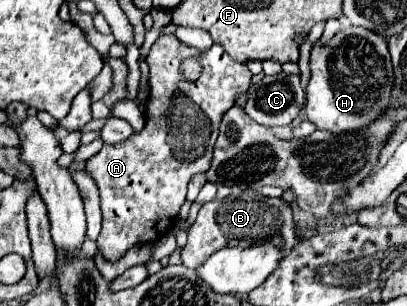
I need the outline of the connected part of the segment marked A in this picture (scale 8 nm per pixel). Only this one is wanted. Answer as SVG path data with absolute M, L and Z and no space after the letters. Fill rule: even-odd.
M162 36L154 42L146 60L150 64L150 98L146 102L144 128L132 134L124 144L104 144L98 154L86 160L86 168L94 176L102 198L102 230L98 236L98 248L110 262L120 260L132 246L156 242L164 236L164 232L170 232L170 228L176 224L180 206L186 202L186 186L190 178L198 172L206 172L212 162L218 124L224 112L251 85L252 74L247 65L228 58L220 44L213 44L210 50L200 52L196 48L184 46L176 36ZM190 56L200 58L200 64L204 68L198 82L184 82L180 76L180 64Z

